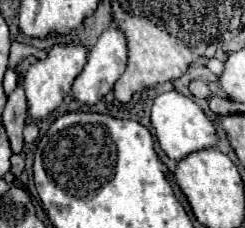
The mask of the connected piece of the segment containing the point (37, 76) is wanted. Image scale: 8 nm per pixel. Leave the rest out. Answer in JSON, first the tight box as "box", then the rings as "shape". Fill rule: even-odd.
{"box":[23,44,87,122],"shape":[[[57,44],[49,50],[47,60],[35,62],[23,76],[23,88],[27,96],[27,112],[33,122],[47,118],[53,110],[63,104],[63,98],[71,92],[73,80],[83,70],[87,62],[87,50],[81,44]]]}

